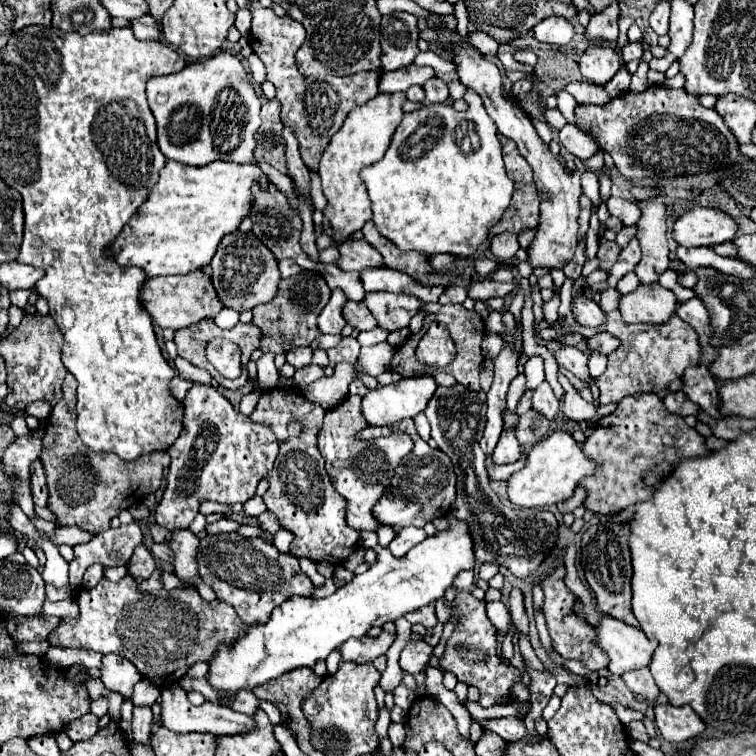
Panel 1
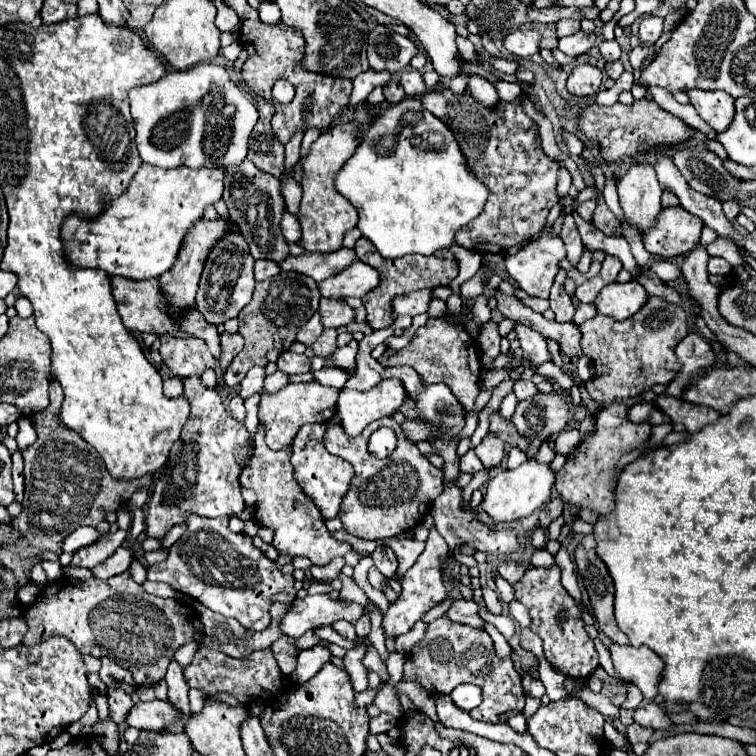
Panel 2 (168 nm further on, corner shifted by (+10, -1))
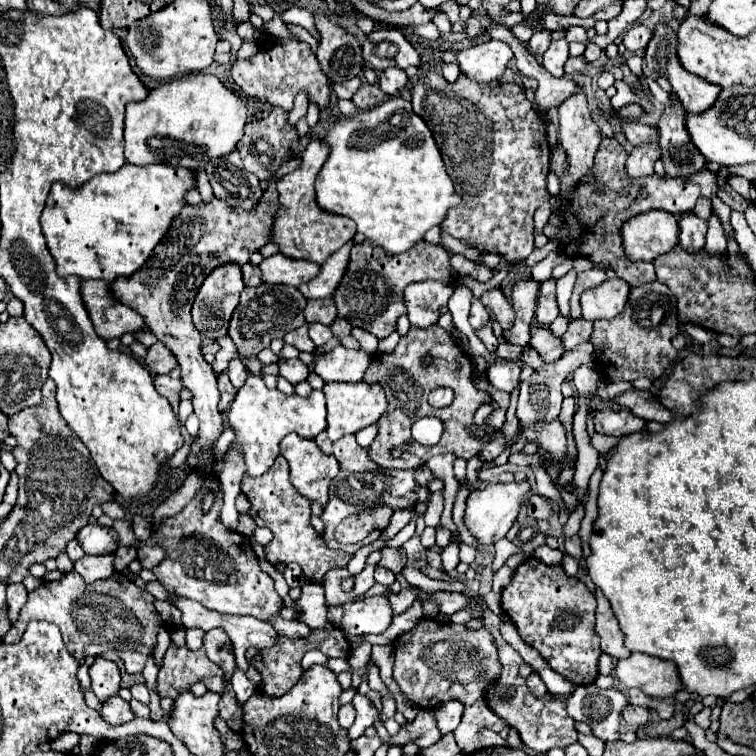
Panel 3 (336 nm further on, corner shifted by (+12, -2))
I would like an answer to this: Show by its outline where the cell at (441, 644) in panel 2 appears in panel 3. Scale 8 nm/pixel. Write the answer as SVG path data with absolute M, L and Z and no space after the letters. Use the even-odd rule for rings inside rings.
M424 618L414 630L398 636L394 642L394 680L412 704L420 708L436 708L450 698L458 698L466 704L462 722L454 730L460 748L466 752L476 752L482 748L478 742L480 728L502 732L508 726L486 700L486 690L496 684L500 674L502 664L498 660L494 636L484 628L470 630L452 622Z

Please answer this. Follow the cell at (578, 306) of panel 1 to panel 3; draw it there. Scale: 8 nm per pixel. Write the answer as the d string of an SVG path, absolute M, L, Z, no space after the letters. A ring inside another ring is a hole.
M550 278L542 282L540 286L540 300L538 300L538 310L536 310L536 320L542 326L550 326L556 316L560 316L558 302L556 302L556 280Z

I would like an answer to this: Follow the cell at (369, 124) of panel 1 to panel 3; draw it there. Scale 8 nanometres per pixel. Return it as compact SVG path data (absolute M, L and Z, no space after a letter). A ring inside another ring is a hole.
M324 138L310 140L302 154L302 164L278 182L282 210L280 210L280 216L276 216L274 242L280 246L280 252L290 258L312 260L318 264L324 264L324 260L328 260L336 250L340 250L356 234L354 220L350 220L348 216L326 212L316 204L314 182L316 182L320 168L328 160L328 154L330 154L330 146Z

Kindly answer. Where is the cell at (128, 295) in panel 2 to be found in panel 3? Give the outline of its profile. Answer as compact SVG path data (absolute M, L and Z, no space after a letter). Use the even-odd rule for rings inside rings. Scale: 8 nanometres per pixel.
M82 280L82 298L96 332L106 340L120 338L126 332L136 332L146 324L146 320L136 314L136 310L120 304L114 298L110 282Z

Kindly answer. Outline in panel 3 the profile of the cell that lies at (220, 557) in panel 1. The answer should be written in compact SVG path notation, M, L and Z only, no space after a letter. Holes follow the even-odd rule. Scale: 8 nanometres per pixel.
M204 480L202 490L196 498L184 506L184 510L176 516L170 516L162 522L158 530L158 542L166 546L166 558L152 568L158 582L174 594L196 600L210 610L220 614L236 614L236 616L254 616L258 620L270 620L280 616L282 598L274 588L274 580L262 572L256 554L246 542L246 536L238 532L230 532L220 522L220 506L222 500L216 500L216 508L204 516L200 512L200 496L204 492L218 492L218 480Z

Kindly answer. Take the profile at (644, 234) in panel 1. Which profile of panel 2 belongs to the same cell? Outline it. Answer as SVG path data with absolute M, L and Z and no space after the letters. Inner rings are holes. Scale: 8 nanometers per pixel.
M634 163L628 173L618 179L618 195L624 217L630 221L630 225L634 225L640 233L654 225L658 213L662 211L662 187L650 163Z

